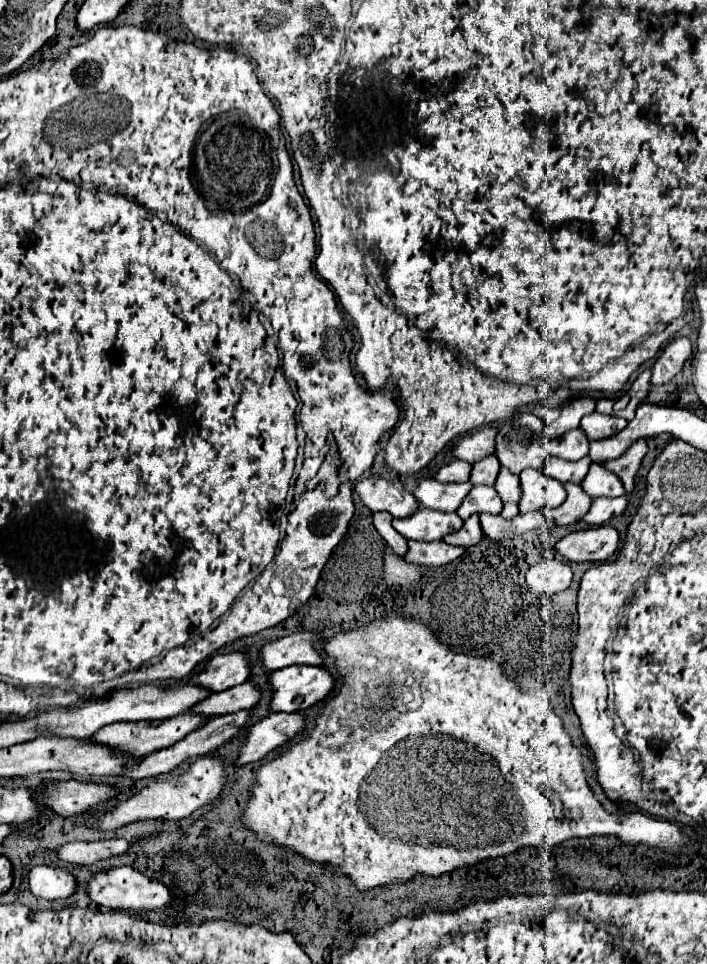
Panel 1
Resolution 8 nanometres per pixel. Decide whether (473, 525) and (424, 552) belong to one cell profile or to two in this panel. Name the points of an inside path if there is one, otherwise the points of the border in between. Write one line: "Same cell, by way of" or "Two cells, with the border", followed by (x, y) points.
Two cells, with the border (443, 540), (445, 541), (445, 543), (448, 543), (449, 545), (461, 546), (465, 548)

